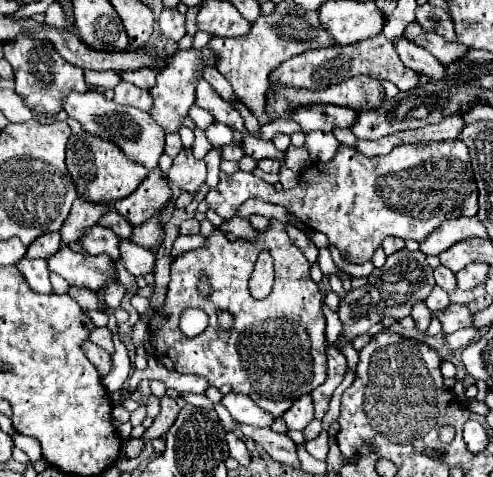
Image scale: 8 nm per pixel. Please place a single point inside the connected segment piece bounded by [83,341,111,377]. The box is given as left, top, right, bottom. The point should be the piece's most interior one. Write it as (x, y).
(101, 359)

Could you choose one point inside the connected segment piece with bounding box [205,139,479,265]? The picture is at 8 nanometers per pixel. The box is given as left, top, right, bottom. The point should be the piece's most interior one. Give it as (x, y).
(357, 201)

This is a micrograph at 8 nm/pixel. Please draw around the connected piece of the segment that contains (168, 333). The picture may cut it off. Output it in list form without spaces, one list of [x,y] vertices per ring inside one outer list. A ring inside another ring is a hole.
[[[269,221],[271,227],[265,233],[259,233],[259,241],[229,241],[221,231],[215,231],[207,239],[207,247],[185,251],[171,263],[171,279],[169,289],[165,295],[165,303],[161,309],[157,309],[151,317],[151,333],[153,333],[153,353],[161,365],[165,365],[169,371],[177,373],[191,373],[205,377],[209,385],[221,387],[231,385],[233,393],[243,393],[251,397],[263,411],[271,413],[273,417],[281,417],[295,399],[299,399],[305,393],[311,393],[315,387],[319,387],[327,375],[327,361],[325,351],[329,347],[325,339],[325,315],[323,315],[323,295],[319,291],[319,285],[309,277],[311,263],[305,259],[305,255],[289,241],[285,233],[285,225],[279,221]],[[263,249],[271,251],[273,263],[275,263],[275,283],[269,297],[257,301],[251,297],[247,281],[253,273],[257,255]],[[205,273],[211,279],[211,295],[203,299],[197,291],[197,277]],[[187,307],[203,309],[209,315],[209,325],[203,333],[197,337],[185,337],[179,329],[179,317]],[[217,311],[231,311],[235,315],[235,325],[231,331],[223,331],[217,325]]]

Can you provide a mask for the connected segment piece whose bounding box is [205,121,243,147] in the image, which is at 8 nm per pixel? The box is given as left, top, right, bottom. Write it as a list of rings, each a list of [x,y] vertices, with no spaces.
[[[217,121],[205,129],[205,135],[207,135],[207,139],[211,141],[213,147],[221,147],[221,145],[239,145],[239,147],[243,147],[243,143],[235,141],[231,129],[223,123],[217,123]]]

